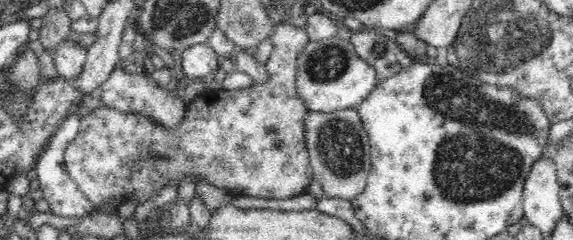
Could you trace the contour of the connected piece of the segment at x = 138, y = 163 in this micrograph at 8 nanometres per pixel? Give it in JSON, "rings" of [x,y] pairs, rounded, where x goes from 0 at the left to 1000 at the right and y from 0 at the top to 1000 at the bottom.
{"rings":[[[490,96],[471,154],[476,208],[464,283],[471,304],[462,354],[442,350],[417,375],[363,375],[325,450],[319,504],[302,550],[281,517],[243,475],[215,471],[183,442],[166,450],[159,479],[140,492],[134,571],[113,613],[113,688],[124,746],[166,858],[206,821],[218,842],[237,804],[244,846],[274,813],[297,746],[314,758],[323,721],[339,721],[349,754],[361,754],[410,813],[459,825],[508,825],[534,800],[546,738],[539,642],[529,583],[529,488],[538,454],[518,400],[515,296],[518,242],[541,167],[531,117]]]}

